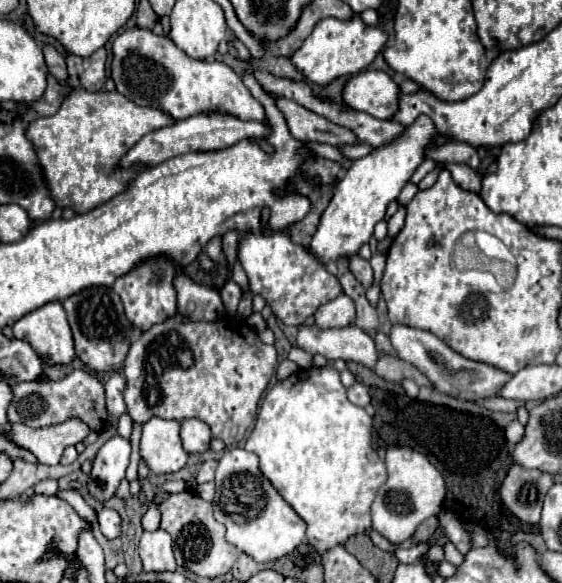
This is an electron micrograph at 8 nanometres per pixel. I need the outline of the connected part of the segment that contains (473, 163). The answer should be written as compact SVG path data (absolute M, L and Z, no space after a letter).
M453 140L439 148L431 148L431 152L427 152L427 156L437 162L465 164L465 166L473 168L475 172L479 172L479 166L481 166L481 158L479 158L475 146L471 146L467 142L459 142L459 140Z

